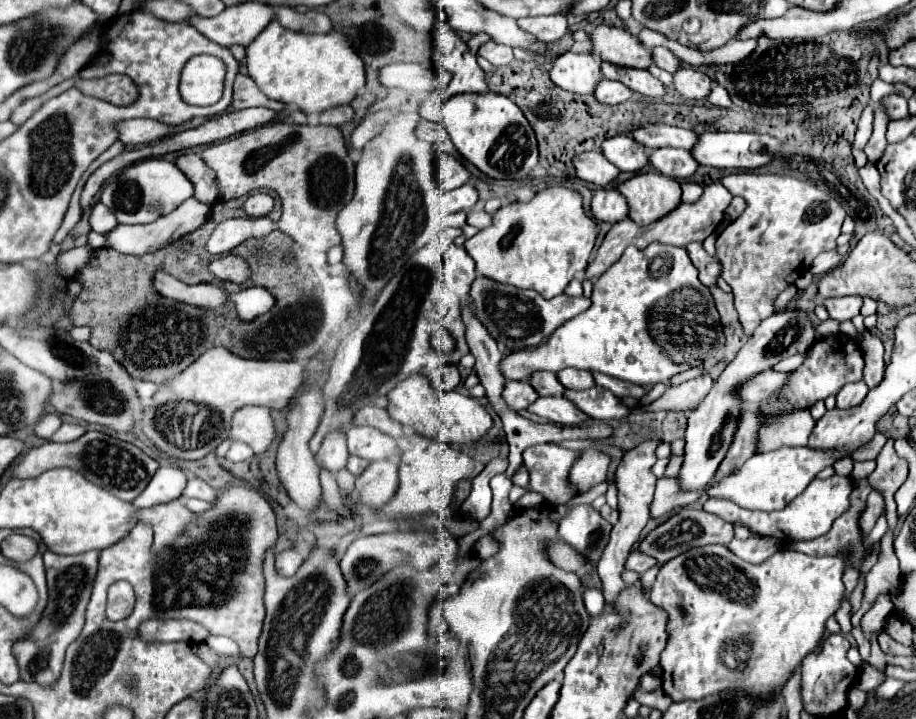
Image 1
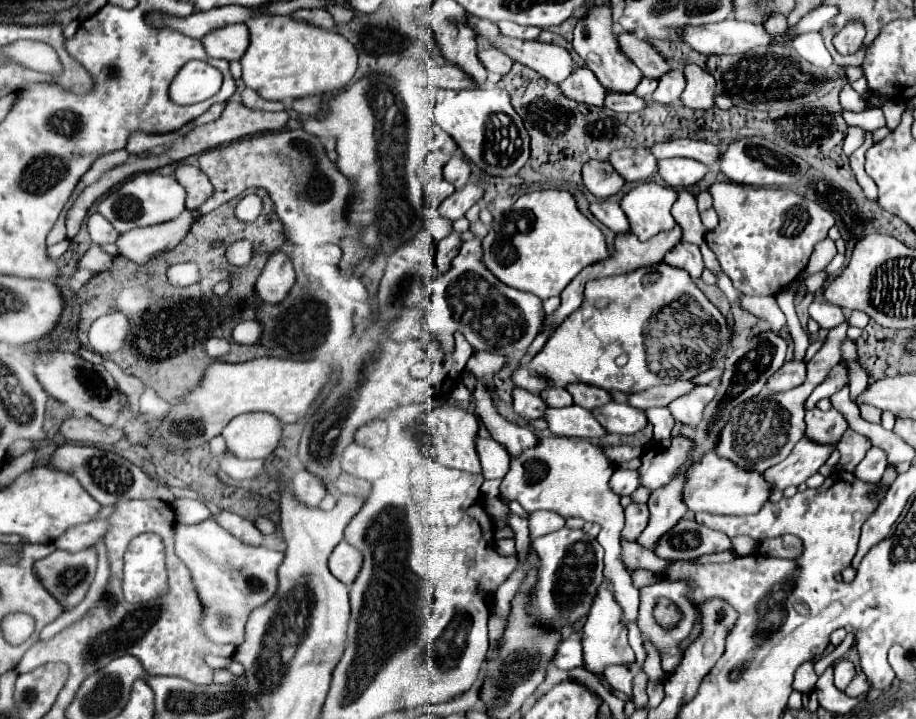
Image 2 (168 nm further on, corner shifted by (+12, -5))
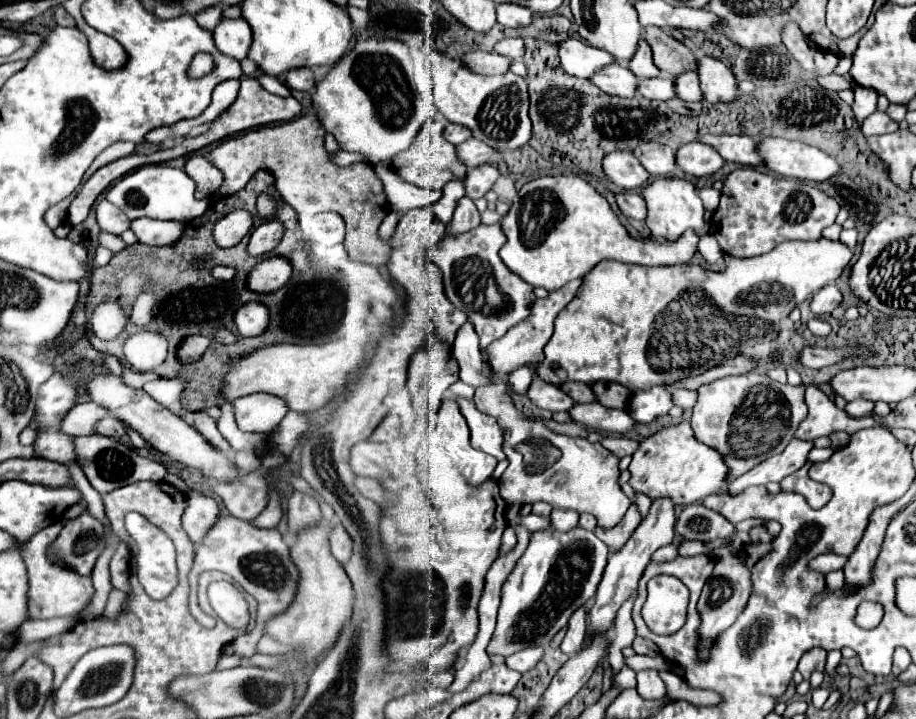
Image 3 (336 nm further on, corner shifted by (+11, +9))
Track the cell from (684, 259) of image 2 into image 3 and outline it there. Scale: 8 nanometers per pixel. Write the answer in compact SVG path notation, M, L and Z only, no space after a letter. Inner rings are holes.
M559 175L539 177L525 183L513 197L511 209L499 221L507 243L499 255L503 263L533 287L561 289L571 279L583 277L603 259L637 265L679 265L689 263L697 253L699 233L687 229L679 239L639 241L631 239L609 203L581 177Z

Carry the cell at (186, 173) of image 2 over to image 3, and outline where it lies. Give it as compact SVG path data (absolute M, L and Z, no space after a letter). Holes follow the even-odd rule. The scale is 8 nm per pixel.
M197 155L189 157L185 163L185 171L197 183L195 197L199 199L213 197L215 189L219 189L219 185L223 183L223 175L219 173L219 169L215 169L205 157L197 157Z

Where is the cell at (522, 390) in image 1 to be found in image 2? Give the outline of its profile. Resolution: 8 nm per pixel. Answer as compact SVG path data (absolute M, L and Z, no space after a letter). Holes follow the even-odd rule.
M514 389L512 399L514 399L514 411L522 419L542 419L542 415L548 407L540 395L524 391L524 389Z

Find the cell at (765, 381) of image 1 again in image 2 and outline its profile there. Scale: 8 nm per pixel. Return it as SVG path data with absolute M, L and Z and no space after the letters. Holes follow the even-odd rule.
M786 361L780 371L770 377L770 391L788 391L802 385L806 379L806 363L804 361Z

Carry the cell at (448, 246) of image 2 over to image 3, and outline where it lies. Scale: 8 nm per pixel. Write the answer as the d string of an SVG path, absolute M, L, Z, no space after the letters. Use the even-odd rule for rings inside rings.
M463 197L459 201L455 213L453 213L453 219L449 221L449 229L451 229L451 233L461 235L461 233L467 233L469 229L477 227L479 223L481 223L479 221L479 211L475 209L473 201L467 199L467 197Z

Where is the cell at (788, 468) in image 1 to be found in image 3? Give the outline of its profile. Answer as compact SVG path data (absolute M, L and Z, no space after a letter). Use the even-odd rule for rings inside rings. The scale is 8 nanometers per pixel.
M689 421L663 427L655 435L641 441L639 449L633 453L629 471L631 471L629 485L635 491L641 491L651 499L671 497L675 505L683 507L697 503L709 495L729 491L729 467L723 463L723 457L715 449L695 439Z

